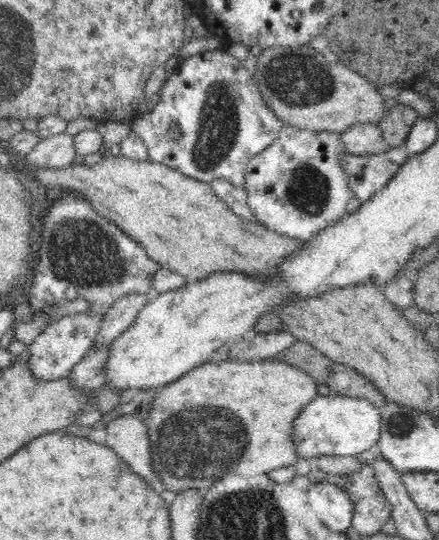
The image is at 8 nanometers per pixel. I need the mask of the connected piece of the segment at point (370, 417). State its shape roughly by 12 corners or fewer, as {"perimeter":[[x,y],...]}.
{"perimeter":[[336,394],[293,421],[298,457],[375,450],[379,407]]}

